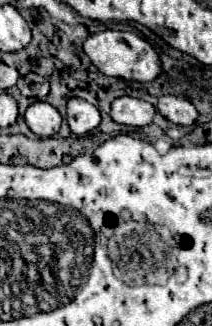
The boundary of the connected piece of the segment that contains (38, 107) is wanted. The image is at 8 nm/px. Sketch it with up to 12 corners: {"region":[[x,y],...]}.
{"region":[[37,100],[25,112],[35,136],[51,138],[61,128],[61,114]]}

